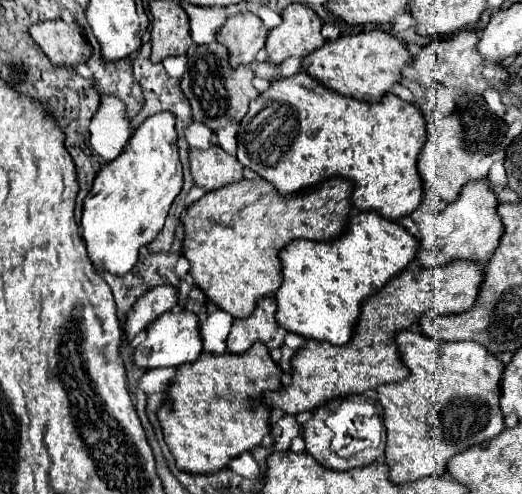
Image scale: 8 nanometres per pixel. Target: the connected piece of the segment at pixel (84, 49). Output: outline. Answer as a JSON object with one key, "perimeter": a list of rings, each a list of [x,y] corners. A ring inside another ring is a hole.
{"perimeter":[[[48,20],[30,28],[32,40],[42,48],[54,66],[84,64],[92,56],[92,46],[84,38],[80,26],[62,20]]]}

